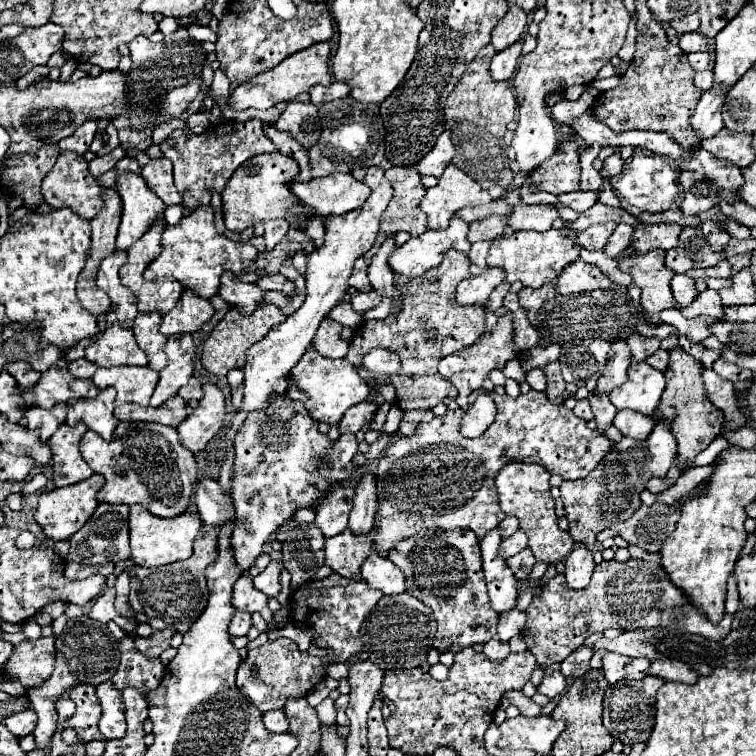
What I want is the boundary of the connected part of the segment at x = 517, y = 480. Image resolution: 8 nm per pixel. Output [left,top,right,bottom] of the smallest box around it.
[496,463,574,563]

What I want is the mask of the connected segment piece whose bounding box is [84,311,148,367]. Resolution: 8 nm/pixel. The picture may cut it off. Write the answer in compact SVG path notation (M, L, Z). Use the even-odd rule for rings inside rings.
M116 313L106 315L104 333L86 347L88 361L98 367L118 367L118 365L146 365L146 353L136 345L136 339L130 329L120 327L116 321Z

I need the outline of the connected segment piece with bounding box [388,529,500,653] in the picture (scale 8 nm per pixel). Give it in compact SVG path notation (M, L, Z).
M456 529L438 537L416 535L388 555L406 577L406 591L432 607L438 621L434 647L444 653L458 653L476 643L488 643L496 635L498 613L488 605L484 573L480 569L480 545L470 529Z

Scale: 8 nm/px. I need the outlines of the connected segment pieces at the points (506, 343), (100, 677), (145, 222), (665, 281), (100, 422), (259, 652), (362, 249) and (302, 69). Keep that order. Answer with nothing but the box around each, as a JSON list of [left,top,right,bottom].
[[438,315,518,409],[26,617,120,749],[116,173,166,251],[620,249,678,327],[68,389,118,441],[236,639,326,713],[220,167,392,493],[228,43,332,111]]

